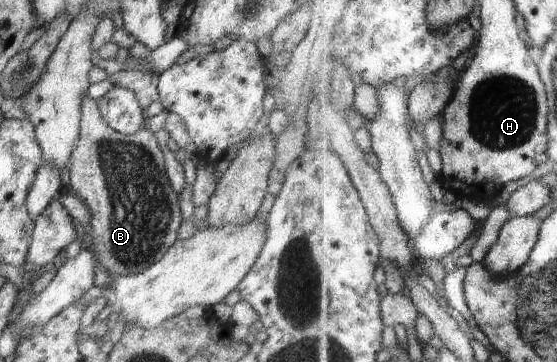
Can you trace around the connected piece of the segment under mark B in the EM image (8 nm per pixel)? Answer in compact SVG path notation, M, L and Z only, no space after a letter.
M83 95L81 99L79 125L79 139L73 147L65 180L70 183L72 193L77 195L91 212L94 254L111 279L141 273L159 261L175 243L183 220L178 195L167 178L161 148L153 132L147 131L145 127L131 135L119 133L109 127L101 117L98 102L87 95Z

